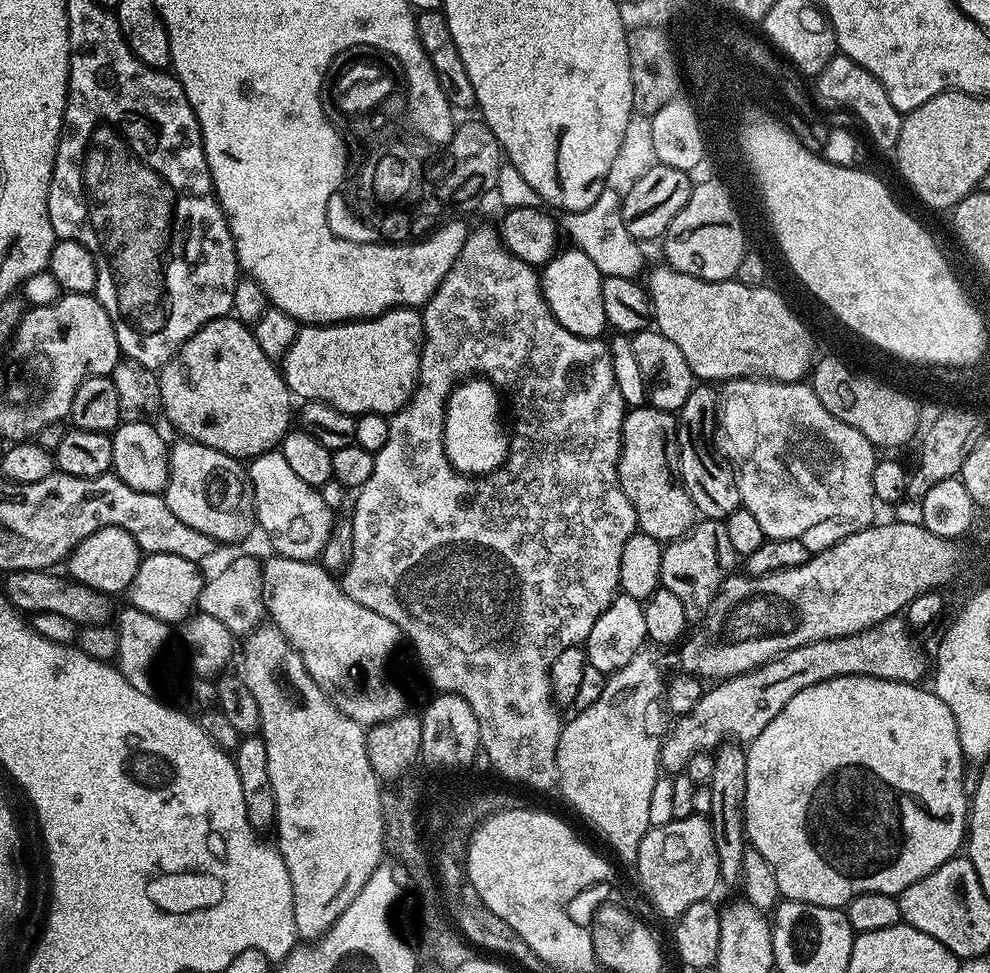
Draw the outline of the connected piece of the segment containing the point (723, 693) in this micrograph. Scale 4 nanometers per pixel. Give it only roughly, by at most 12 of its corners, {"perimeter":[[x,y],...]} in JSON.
{"perimeter":[[903,615],[721,679],[660,750],[751,744],[798,690],[869,676],[920,684],[930,660]]}

